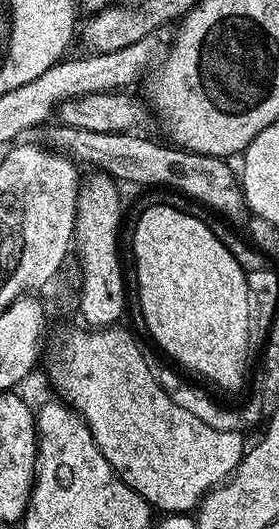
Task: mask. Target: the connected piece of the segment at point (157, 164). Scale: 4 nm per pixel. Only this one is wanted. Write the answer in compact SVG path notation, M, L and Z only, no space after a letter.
M58 122L48 123L38 129L38 139L46 147L60 153L66 154L80 165L93 164L92 167L114 176L116 181L127 184L164 184L167 188L172 188L175 192L180 192L183 196L188 196L191 200L200 200L207 208L212 208L215 212L220 212L224 216L223 220L232 225L239 226L239 223L249 216L247 199L243 197L240 177L230 168L228 161L222 156L206 156L196 152L188 152L186 148L172 146L170 143L158 144L155 140L146 140L143 136L135 136L134 131L130 132L94 132L93 130L81 130L68 124Z

